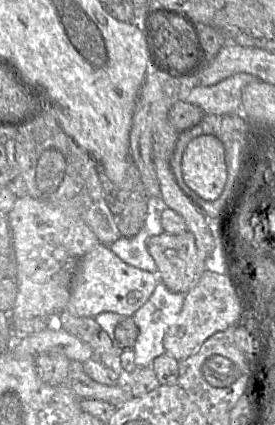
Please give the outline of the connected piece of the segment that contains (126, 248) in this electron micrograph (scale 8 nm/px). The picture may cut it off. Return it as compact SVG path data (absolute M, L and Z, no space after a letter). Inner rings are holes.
M144 224L137 235L131 238L120 237L109 248L128 265L158 276L158 268L146 248L147 239L148 233Z

